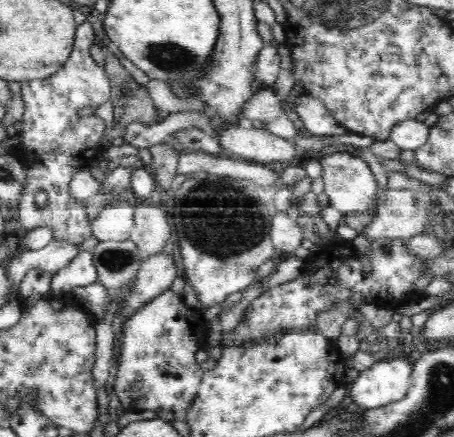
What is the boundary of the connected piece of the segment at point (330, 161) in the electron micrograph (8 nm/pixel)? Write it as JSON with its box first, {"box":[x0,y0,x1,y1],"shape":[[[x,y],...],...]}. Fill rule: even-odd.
{"box":[322,152,383,215],"shape":[[[350,152],[334,153],[334,155],[326,155],[322,159],[322,165],[324,165],[324,178],[322,179],[330,206],[343,215],[356,212],[369,213],[380,205],[383,194],[379,191],[378,183],[362,156],[354,157],[350,155]]]}

